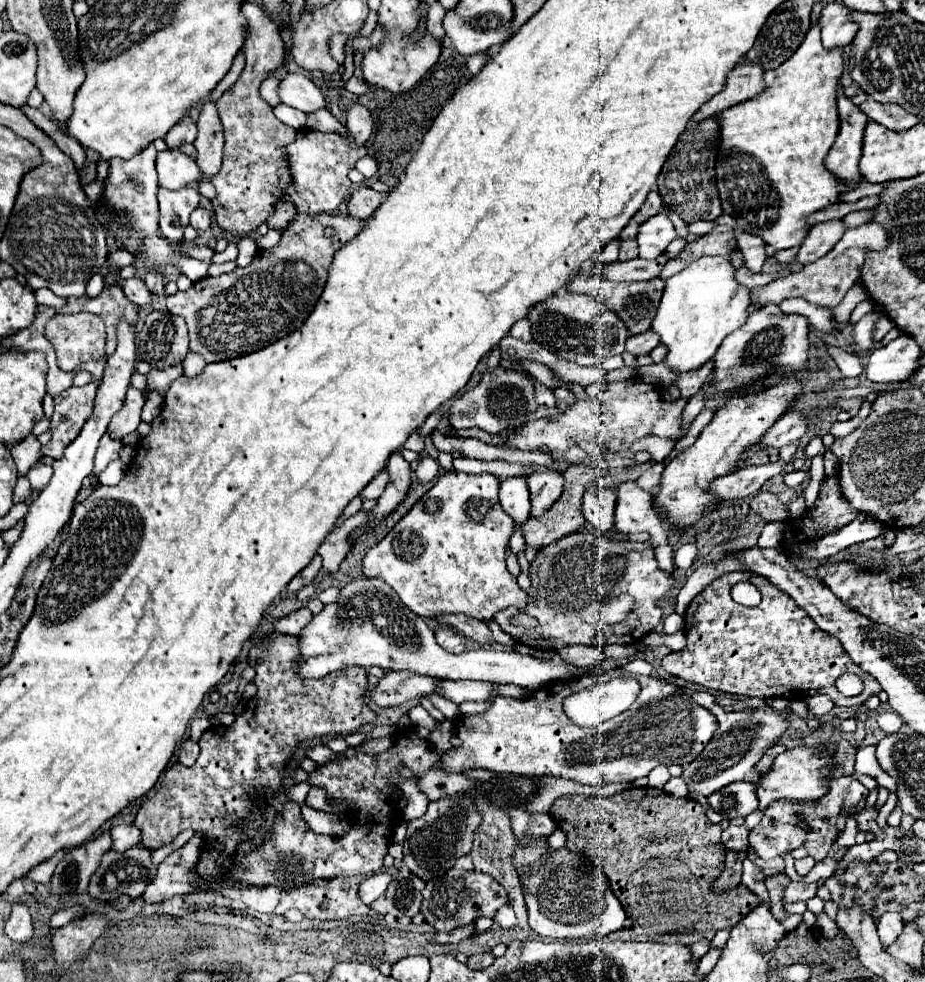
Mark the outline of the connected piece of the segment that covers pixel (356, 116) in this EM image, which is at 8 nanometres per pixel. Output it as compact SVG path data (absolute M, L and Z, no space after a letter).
M352 105L348 109L348 121L346 121L346 127L348 127L348 139L354 141L354 145L364 145L366 139L372 135L372 117L370 117L370 111L364 107L364 105Z

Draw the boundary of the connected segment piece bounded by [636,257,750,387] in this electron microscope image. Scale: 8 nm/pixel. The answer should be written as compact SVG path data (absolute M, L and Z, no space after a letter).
M700 257L666 281L652 329L668 347L668 355L662 363L638 367L636 373L642 375L642 381L660 387L672 385L676 373L700 369L708 359L714 357L724 337L746 323L750 291L734 279L734 273L736 269L726 257Z

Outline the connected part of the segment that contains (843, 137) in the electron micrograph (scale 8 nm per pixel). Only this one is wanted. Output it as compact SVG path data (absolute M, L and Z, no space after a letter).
M838 91L838 111L840 111L840 131L824 159L824 165L840 183L846 183L850 189L856 189L862 181L858 171L858 161L862 153L862 133L868 123L868 117L842 93Z

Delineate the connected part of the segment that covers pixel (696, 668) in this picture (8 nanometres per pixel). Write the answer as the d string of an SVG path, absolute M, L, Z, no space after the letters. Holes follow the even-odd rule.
M734 571L718 577L694 597L684 621L688 645L678 653L668 653L662 659L662 667L674 677L706 689L760 699L784 697L800 701L816 693L824 693L838 707L862 705L870 695L878 695L882 691L874 677L862 673L862 669L858 669L850 657L846 657L846 651L838 639L820 631L788 595L758 575ZM738 581L750 581L760 589L762 603L758 607L744 607L732 601L730 589ZM752 629L760 629L760 633L752 633ZM848 671L856 673L864 681L864 691L858 697L844 697L834 687L836 679Z

